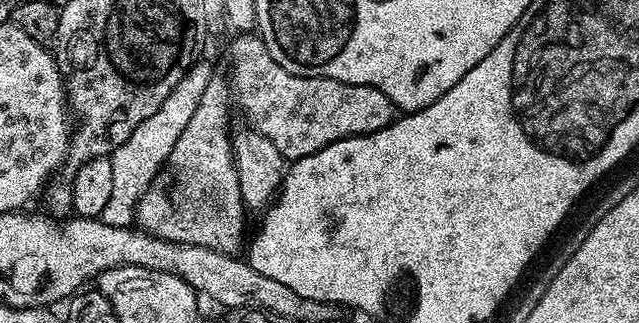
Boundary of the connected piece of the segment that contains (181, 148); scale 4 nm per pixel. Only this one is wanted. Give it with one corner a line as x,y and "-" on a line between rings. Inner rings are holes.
210,78
196,109
186,118
183,133
179,133
175,141
175,149
171,149
167,167
173,170
177,178
177,184
173,187
173,199
167,188
150,186
137,203
136,226
148,235
170,239
172,243
210,247
225,255
236,256
247,239
247,208
241,200
239,177
233,164
229,91
223,80

